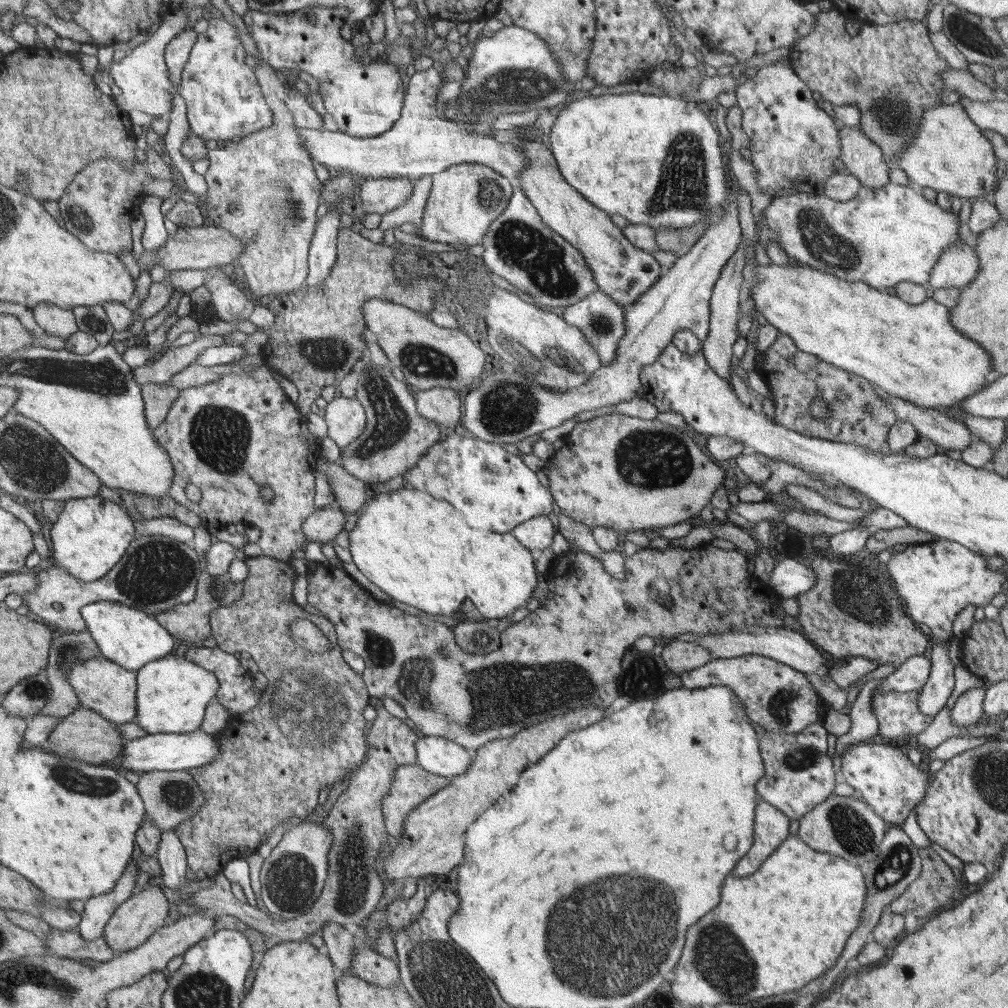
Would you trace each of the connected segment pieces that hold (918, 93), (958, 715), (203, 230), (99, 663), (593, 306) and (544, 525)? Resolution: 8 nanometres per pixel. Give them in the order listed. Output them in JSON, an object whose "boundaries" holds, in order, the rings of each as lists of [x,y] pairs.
{"boundaries":[[[[838,7],[814,16],[816,24],[808,36],[799,38],[790,49],[789,59],[793,71],[821,96],[837,106],[857,106],[862,114],[860,130],[884,153],[886,163],[895,165],[897,154],[911,142],[920,129],[920,117],[924,111],[943,102],[943,72],[949,69],[946,60],[932,46],[925,21],[896,21],[893,24],[869,25],[864,22],[856,36],[845,30],[844,16]]],[[[986,685],[974,687],[962,693],[951,710],[951,720],[961,726],[972,726],[985,719],[983,700]]],[[[208,223],[197,227],[178,228],[176,236],[167,238],[166,244],[159,250],[145,250],[140,255],[134,253],[136,264],[140,272],[151,271],[154,266],[162,266],[167,272],[180,270],[210,269],[210,267],[222,268],[222,266],[234,266],[239,254],[243,252],[245,242],[228,232],[225,228],[215,227]]],[[[106,658],[75,662],[67,672],[68,682],[80,699],[81,708],[93,710],[116,724],[134,723],[137,718],[137,671],[131,671]]],[[[598,290],[585,296],[578,303],[564,307],[563,316],[568,324],[576,325],[583,330],[587,339],[599,354],[604,366],[613,363],[616,354],[618,354],[619,340],[623,338],[623,334],[627,331],[625,308],[622,304],[618,304],[611,296],[608,296],[607,293]]],[[[542,515],[527,520],[527,523],[520,524],[519,527],[512,530],[511,534],[525,547],[541,552],[544,548],[550,547],[557,532],[558,527],[555,518]]]]}

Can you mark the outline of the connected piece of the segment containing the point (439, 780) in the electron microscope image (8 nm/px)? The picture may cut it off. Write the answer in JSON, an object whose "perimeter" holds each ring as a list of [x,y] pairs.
{"perimeter":[[[420,764],[397,768],[391,790],[383,800],[387,831],[392,833],[394,839],[401,838],[405,832],[405,820],[411,811],[451,783],[448,777],[428,772]]]}

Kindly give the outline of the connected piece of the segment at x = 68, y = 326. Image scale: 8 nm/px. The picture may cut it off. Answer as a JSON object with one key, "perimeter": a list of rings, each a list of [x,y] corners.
{"perimeter":[[[41,302],[30,310],[36,324],[52,336],[68,339],[79,331],[75,313],[52,303]]]}

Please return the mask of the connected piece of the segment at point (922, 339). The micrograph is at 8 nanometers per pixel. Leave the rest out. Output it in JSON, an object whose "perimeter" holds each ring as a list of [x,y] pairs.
{"perimeter":[[[747,263],[744,266],[745,279],[754,277],[757,282],[751,286],[751,298],[755,316],[763,323],[770,323],[780,333],[786,333],[802,351],[812,354],[836,368],[858,377],[864,377],[884,393],[897,396],[926,408],[947,410],[958,405],[965,398],[980,392],[993,379],[991,354],[975,340],[961,333],[950,320],[948,307],[927,299],[922,304],[908,304],[885,290],[869,287],[862,282],[842,280],[836,275],[816,271],[814,268],[790,263],[786,267],[774,265],[759,266]]]}

